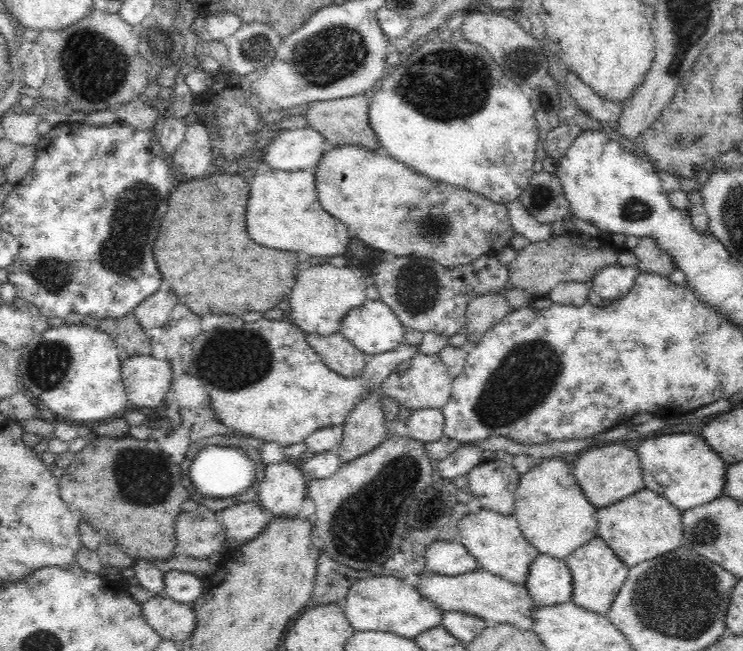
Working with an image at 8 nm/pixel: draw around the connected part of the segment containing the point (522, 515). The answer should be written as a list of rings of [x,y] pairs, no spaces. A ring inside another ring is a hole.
[[[561,455],[552,459],[540,460],[536,468],[532,468],[530,472],[521,475],[514,498],[514,514],[526,540],[534,548],[537,548],[539,553],[548,554],[557,559],[564,559],[579,546],[588,544],[597,536],[597,507],[590,504],[586,495],[577,485],[571,473],[574,466],[572,459],[573,457]]]

